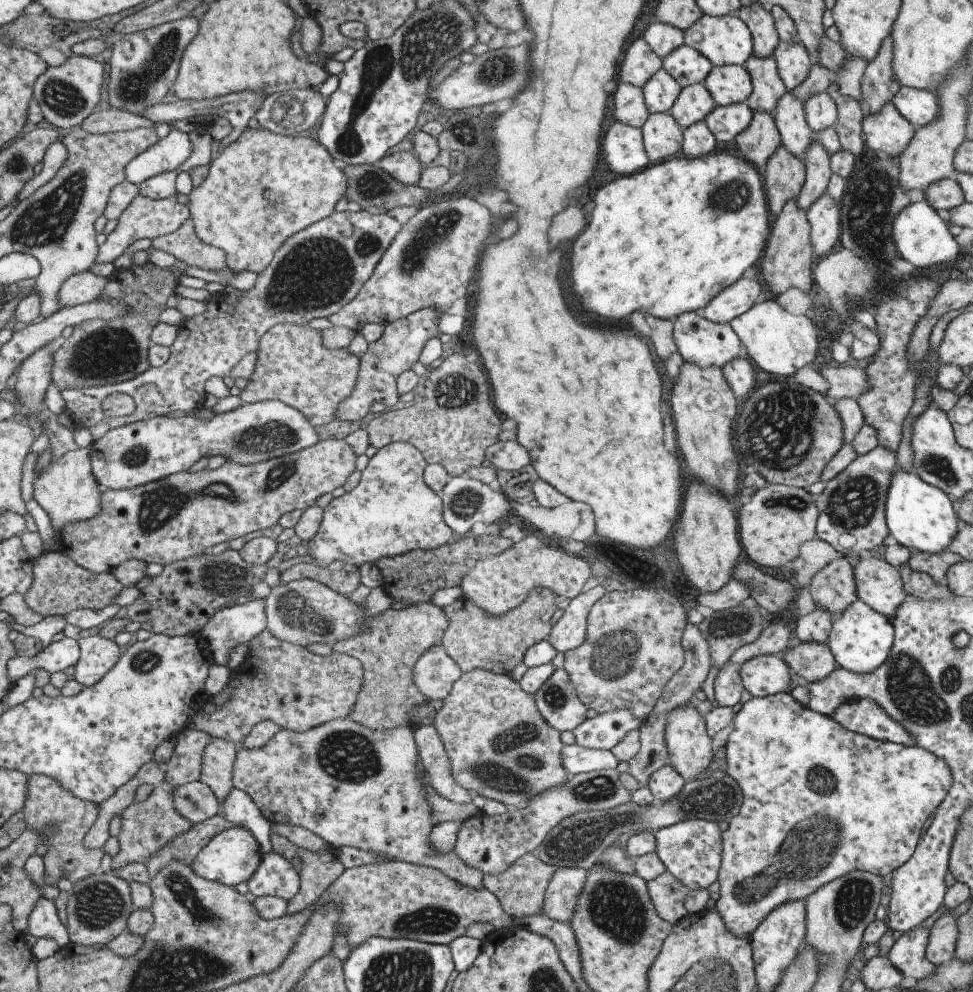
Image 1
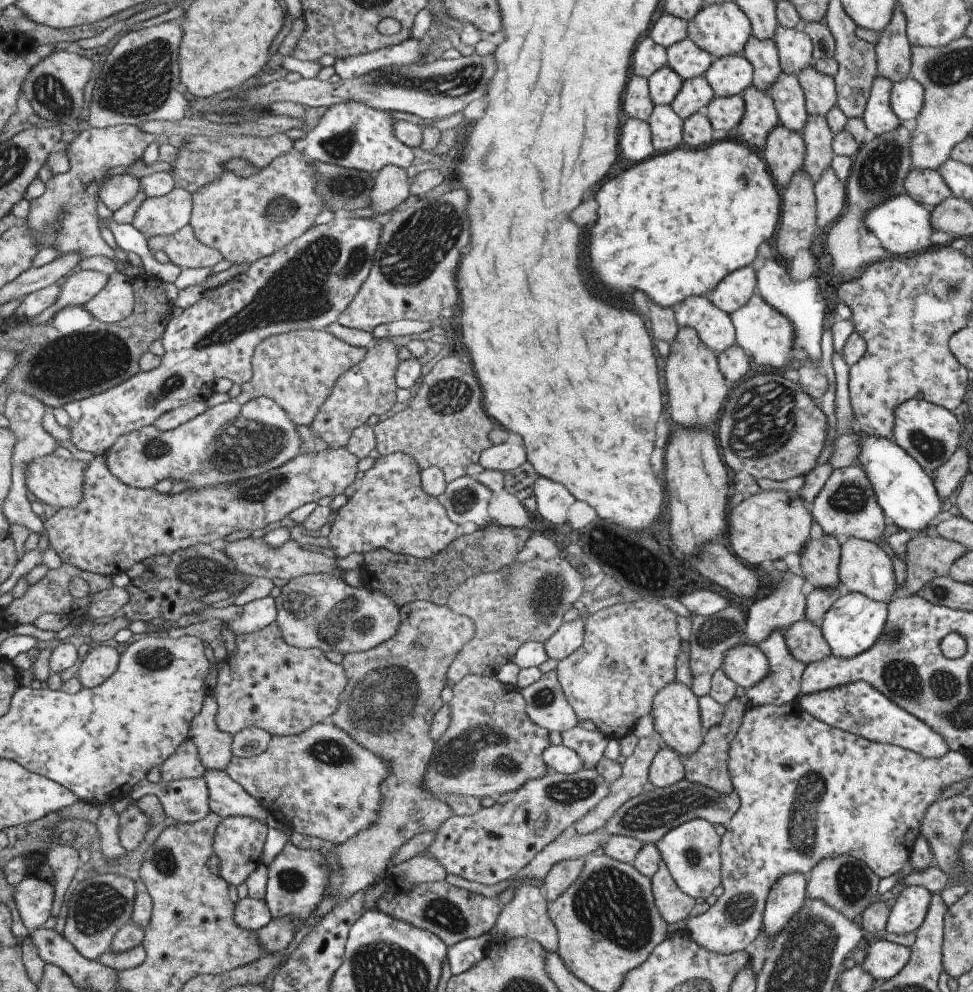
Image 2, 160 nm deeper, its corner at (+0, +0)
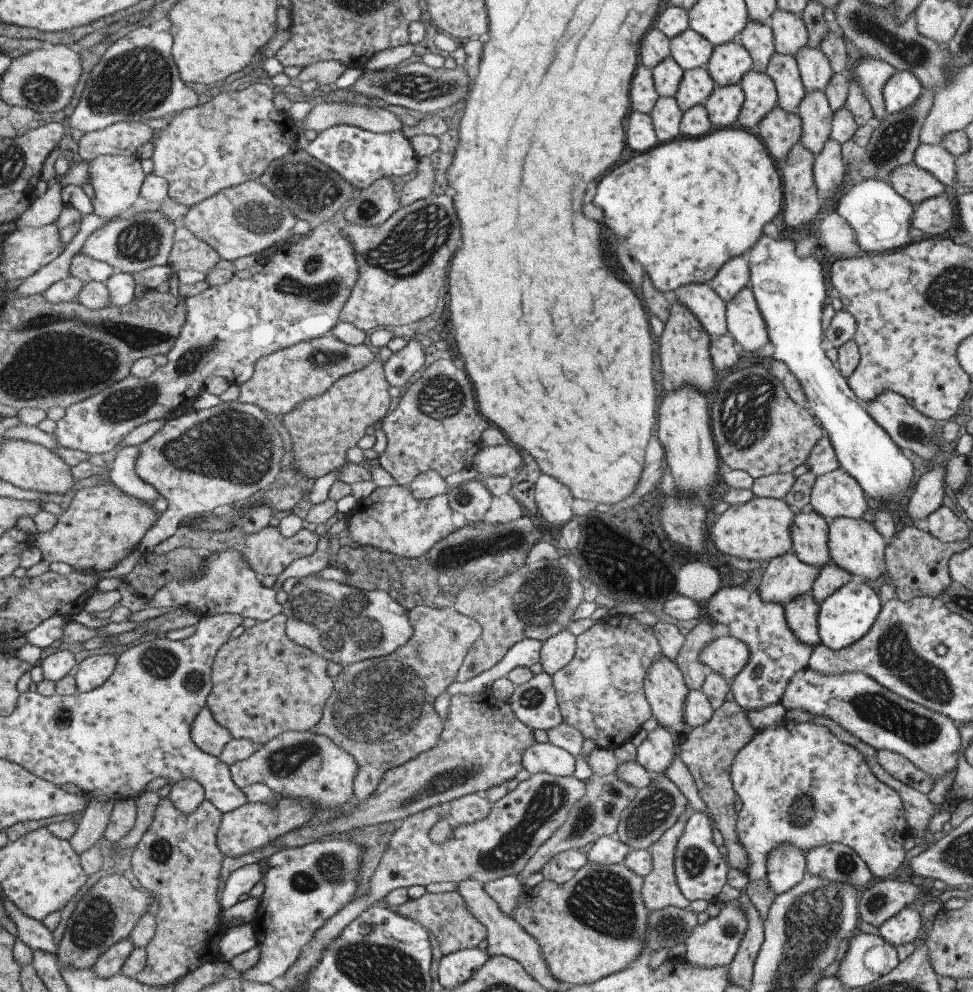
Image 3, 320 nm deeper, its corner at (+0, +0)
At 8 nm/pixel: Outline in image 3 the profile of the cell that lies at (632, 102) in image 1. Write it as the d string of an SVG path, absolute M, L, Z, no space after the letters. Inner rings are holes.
M645 65L637 66L629 86L631 108L637 112L649 114L658 97L652 81L652 72Z

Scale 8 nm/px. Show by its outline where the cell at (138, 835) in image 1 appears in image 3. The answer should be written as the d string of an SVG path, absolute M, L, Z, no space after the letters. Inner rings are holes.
M124 798L115 801L109 826L104 832L107 843L116 843L125 838L133 830L133 827L136 825L136 818L138 817L136 799Z

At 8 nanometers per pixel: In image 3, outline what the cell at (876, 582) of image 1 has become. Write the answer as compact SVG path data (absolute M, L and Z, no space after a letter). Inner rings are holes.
M835 517L828 520L827 524L826 545L830 560L839 568L849 571L853 579L876 587L884 571L884 550L887 541L882 534L863 519Z

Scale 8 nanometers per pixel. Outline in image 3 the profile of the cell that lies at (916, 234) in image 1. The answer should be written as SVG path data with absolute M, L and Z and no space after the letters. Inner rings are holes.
M861 179L854 182L842 195L835 198L834 212L847 222L854 234L854 243L866 253L886 253L909 243L907 228L913 206L879 179Z

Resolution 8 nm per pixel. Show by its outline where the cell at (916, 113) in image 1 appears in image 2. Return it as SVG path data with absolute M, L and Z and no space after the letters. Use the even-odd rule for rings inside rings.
M907 76L890 86L889 104L900 122L915 118L923 101L923 87L913 77Z

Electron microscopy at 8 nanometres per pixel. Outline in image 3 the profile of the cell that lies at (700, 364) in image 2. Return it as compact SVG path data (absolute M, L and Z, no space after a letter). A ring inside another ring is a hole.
M674 301L668 306L661 335L658 336L657 352L659 352L659 368L665 376L665 383L676 389L681 385L693 385L698 391L708 392L713 382L713 374L708 342L710 336L693 316L693 313L681 303Z

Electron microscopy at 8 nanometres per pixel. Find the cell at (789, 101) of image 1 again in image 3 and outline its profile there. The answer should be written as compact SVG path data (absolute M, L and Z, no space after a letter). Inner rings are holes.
M771 53L764 72L773 81L776 104L788 113L795 113L806 90L803 88L793 56Z

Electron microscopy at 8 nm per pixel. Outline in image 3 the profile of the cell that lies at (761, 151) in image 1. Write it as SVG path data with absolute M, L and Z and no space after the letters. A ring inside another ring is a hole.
M749 69L742 76L739 84L744 101L737 117L737 124L743 129L755 132L759 119L777 105L774 84L767 73L753 69Z

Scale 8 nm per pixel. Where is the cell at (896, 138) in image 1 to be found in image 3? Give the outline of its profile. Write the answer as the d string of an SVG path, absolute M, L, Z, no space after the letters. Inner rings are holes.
M859 57L850 66L850 76L860 88L866 101L872 108L872 114L881 120L886 114L882 99L882 88L884 82L895 72L894 68L884 60Z

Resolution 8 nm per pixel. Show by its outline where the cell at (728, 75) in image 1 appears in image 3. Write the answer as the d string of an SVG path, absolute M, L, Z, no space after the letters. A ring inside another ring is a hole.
M733 40L712 47L705 67L715 86L729 86L739 83L751 65L747 50L737 40Z

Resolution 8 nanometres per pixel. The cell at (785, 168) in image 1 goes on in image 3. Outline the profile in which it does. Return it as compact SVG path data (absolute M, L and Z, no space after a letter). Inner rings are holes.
M775 105L759 119L754 133L776 164L787 154L791 145L800 140L801 131L798 113L788 113L779 105Z

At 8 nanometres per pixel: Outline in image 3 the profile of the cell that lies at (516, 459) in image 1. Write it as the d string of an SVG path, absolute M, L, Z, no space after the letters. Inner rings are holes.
M481 446L472 460L472 468L488 477L503 476L521 464L519 452L507 446Z

